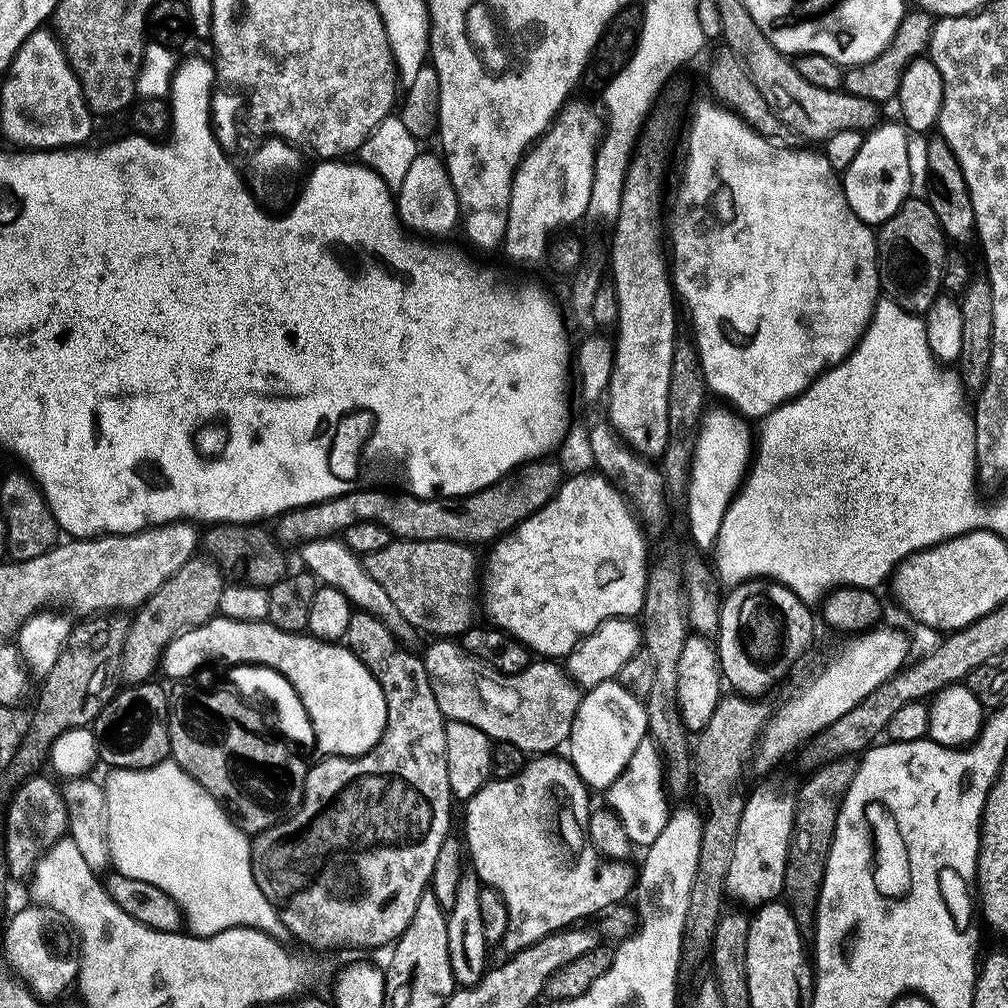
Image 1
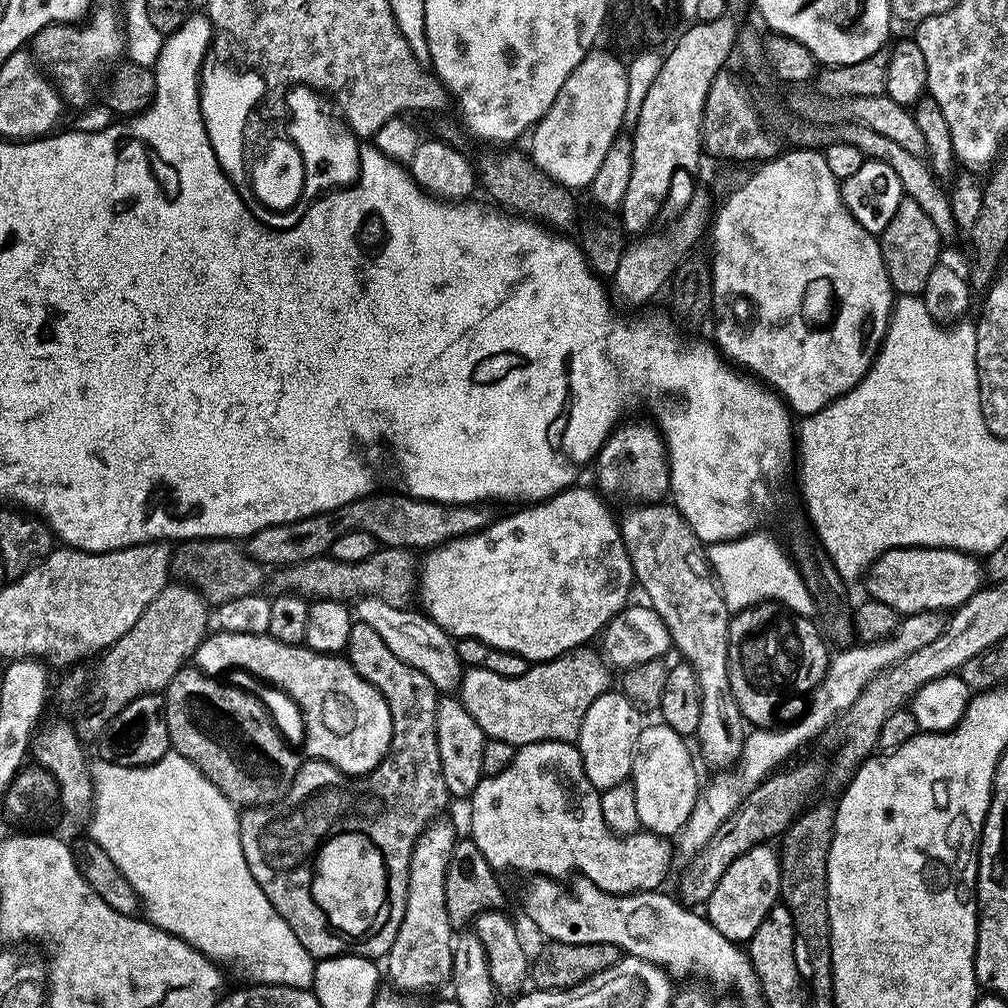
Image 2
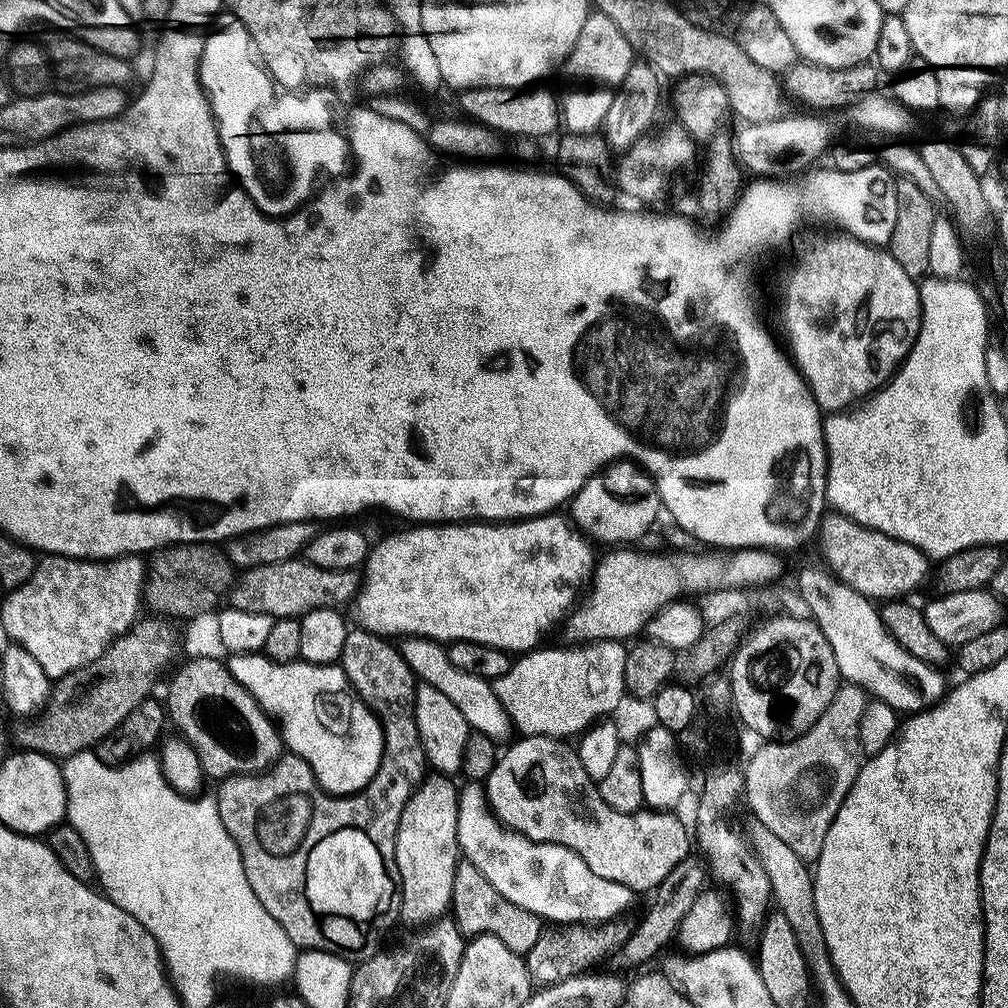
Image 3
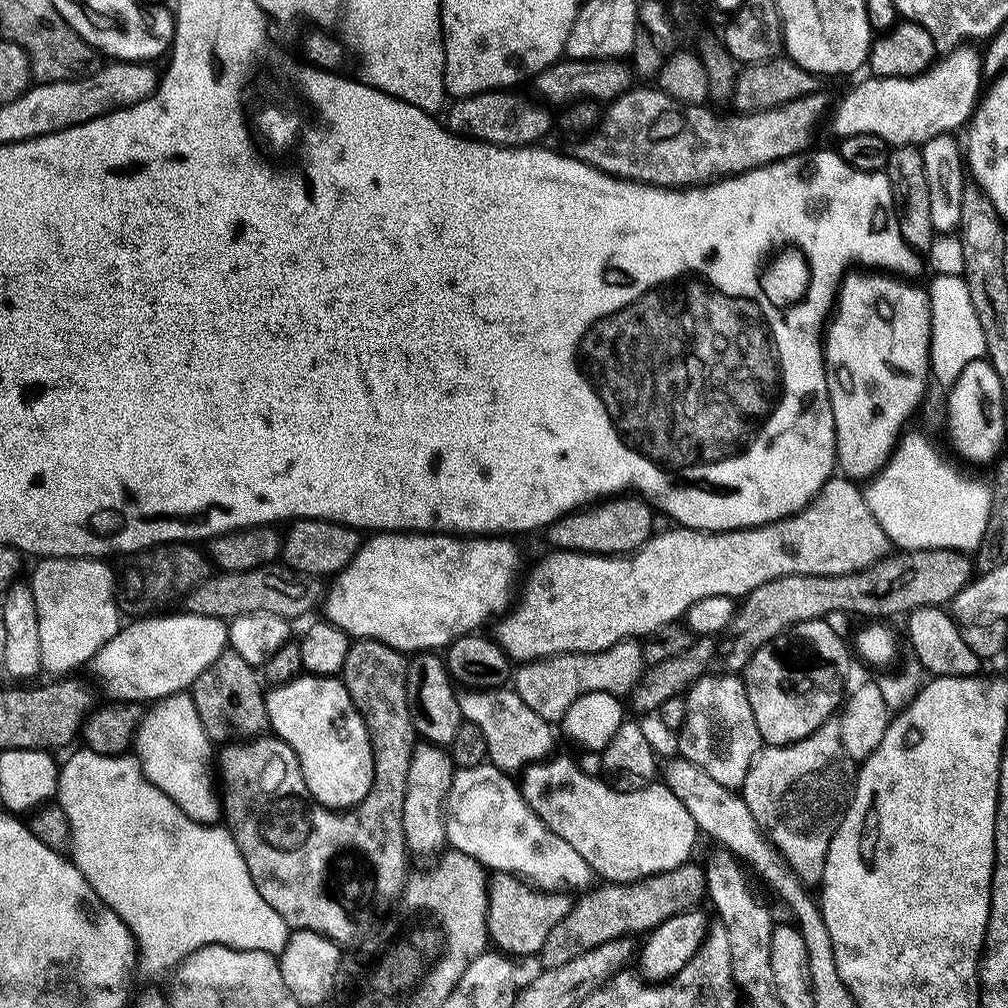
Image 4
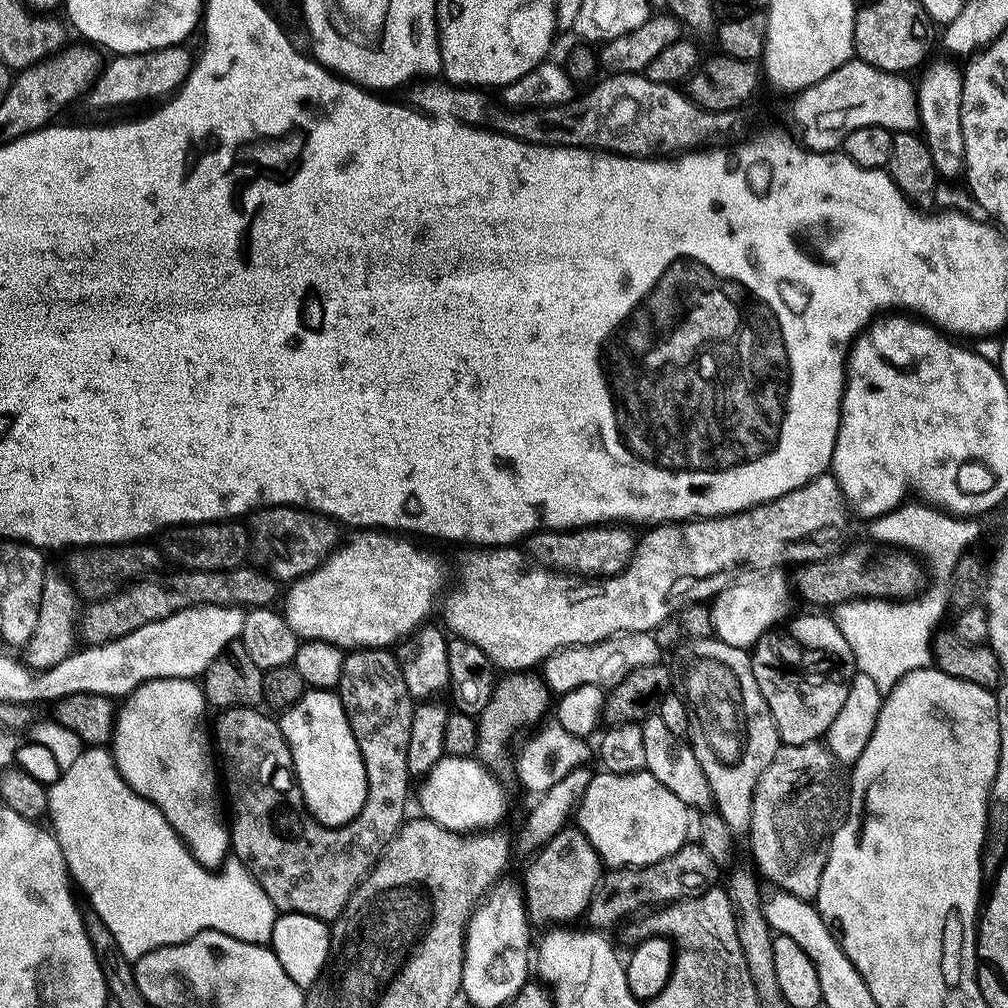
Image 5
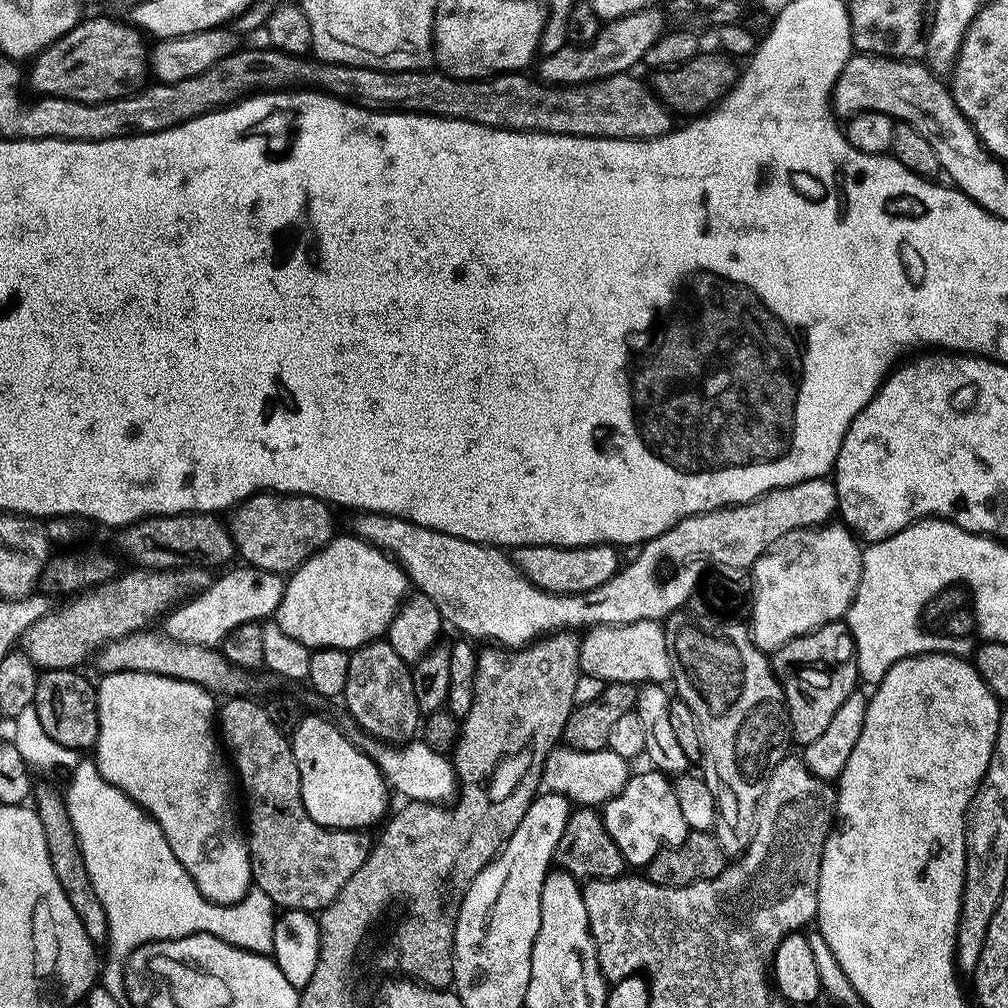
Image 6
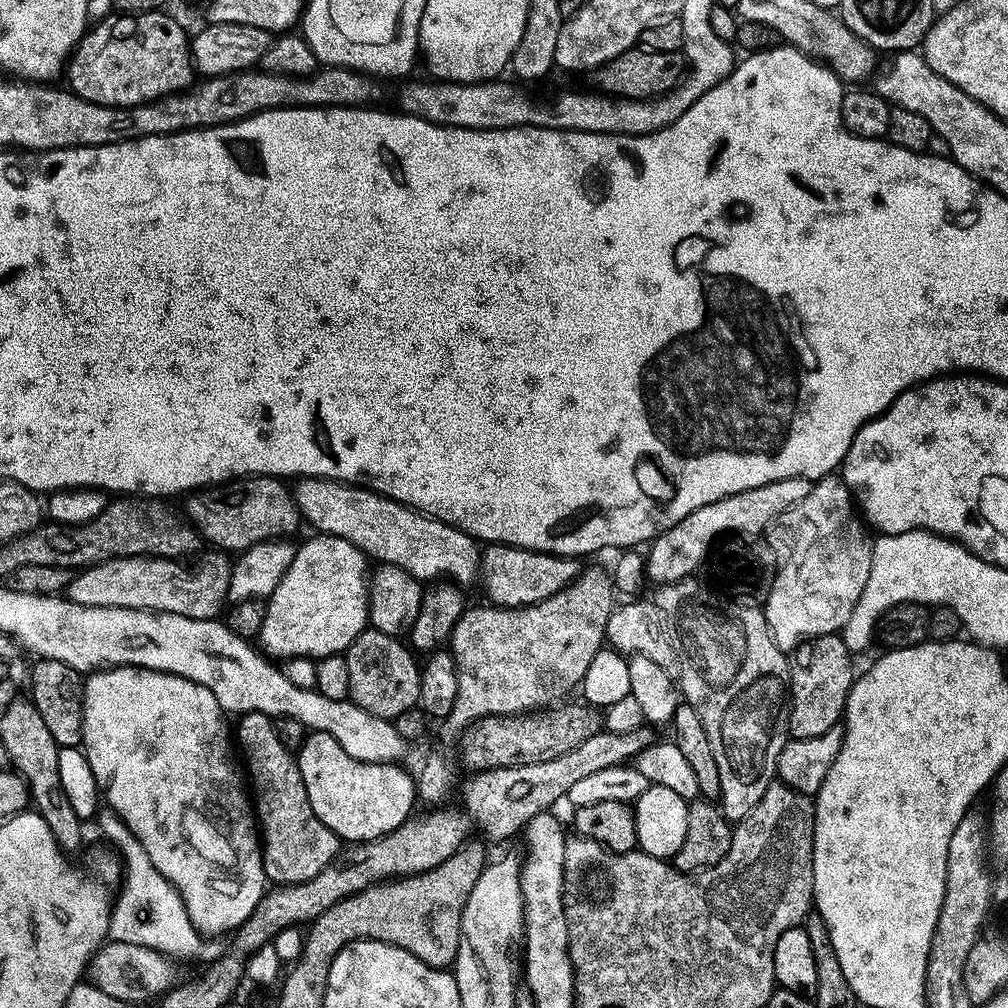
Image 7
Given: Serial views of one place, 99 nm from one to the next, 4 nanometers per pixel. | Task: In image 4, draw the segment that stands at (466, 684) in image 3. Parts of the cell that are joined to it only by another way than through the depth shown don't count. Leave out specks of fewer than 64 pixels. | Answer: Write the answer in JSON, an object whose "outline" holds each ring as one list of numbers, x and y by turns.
{"outline":[[464,690,459,693,460,709,465,721,482,730,489,744,488,760,493,766,509,774,516,774,533,764,547,761,557,751,557,733,552,733,553,725,543,720,514,690,495,692,474,692]]}

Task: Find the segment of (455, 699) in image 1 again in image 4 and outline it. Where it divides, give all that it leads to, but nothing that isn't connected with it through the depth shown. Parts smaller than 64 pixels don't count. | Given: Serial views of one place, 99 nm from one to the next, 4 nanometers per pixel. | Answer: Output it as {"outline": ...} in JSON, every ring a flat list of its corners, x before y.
{"outline":[[625,642,605,652,550,656,547,660,525,663,515,669,514,691,534,714,549,722,560,722,574,702,584,695,605,692,619,698,627,697,640,683,645,671,643,647,636,642]]}

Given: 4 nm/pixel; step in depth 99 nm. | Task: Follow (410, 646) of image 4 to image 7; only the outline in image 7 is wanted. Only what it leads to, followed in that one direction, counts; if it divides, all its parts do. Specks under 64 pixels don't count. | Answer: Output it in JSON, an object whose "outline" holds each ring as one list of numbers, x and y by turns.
{"outline":[[323,534,313,535,313,540,308,540,303,545,299,545,296,561,290,566,290,570,282,578,282,582,277,586,276,591,271,593,270,599,267,601,268,613,266,614,266,622,264,628,260,631,258,637,259,643,264,643,263,651,269,657,277,656,280,662,297,660,298,658,306,658,307,660,321,661,325,656,338,656,347,653,348,647,362,635,369,627,368,623,368,586,370,583,370,564,363,552,357,550,350,542,346,542,342,538,334,538]]}

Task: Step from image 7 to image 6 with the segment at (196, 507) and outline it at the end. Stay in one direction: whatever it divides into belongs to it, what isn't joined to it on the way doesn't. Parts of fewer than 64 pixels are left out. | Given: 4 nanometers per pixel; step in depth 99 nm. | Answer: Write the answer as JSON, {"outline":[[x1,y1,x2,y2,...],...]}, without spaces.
{"outline":[[261,492,250,497,231,513,230,531,239,559,249,568,287,577,336,539,338,529,332,512,329,505,313,496]]}

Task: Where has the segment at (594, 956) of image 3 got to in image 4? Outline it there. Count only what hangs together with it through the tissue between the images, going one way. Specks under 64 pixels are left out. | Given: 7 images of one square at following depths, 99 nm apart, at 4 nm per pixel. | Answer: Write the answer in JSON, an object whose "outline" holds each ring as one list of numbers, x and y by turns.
{"outline":[[696,862,686,863,657,876,647,876,635,884,608,884,600,887,604,888,597,887,581,895,566,920,551,931,542,953,542,960,545,960,548,968,566,966,566,962,585,956,606,942,636,938,639,932,650,933,670,918,699,909,700,903,704,904,708,895,707,874]]}

